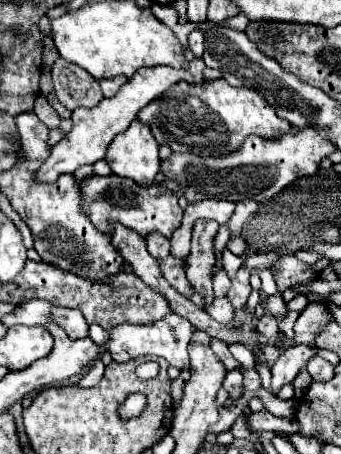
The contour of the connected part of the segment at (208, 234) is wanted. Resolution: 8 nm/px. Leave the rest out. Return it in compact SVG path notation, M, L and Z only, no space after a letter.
M198 221L192 231L192 251L186 259L186 277L196 293L200 293L210 305L214 299L212 293L212 267L214 267L214 251L212 241L218 233L216 221Z

